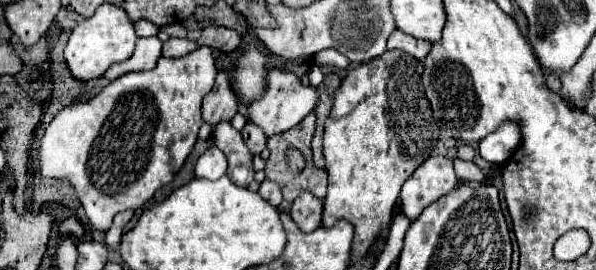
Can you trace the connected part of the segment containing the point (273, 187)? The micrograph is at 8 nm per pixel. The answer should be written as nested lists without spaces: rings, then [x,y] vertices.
[[[263,180],[261,188],[259,188],[259,196],[261,196],[263,200],[267,200],[269,204],[275,204],[275,206],[279,206],[281,200],[283,200],[279,186],[277,186],[275,182],[271,182],[271,180]]]

